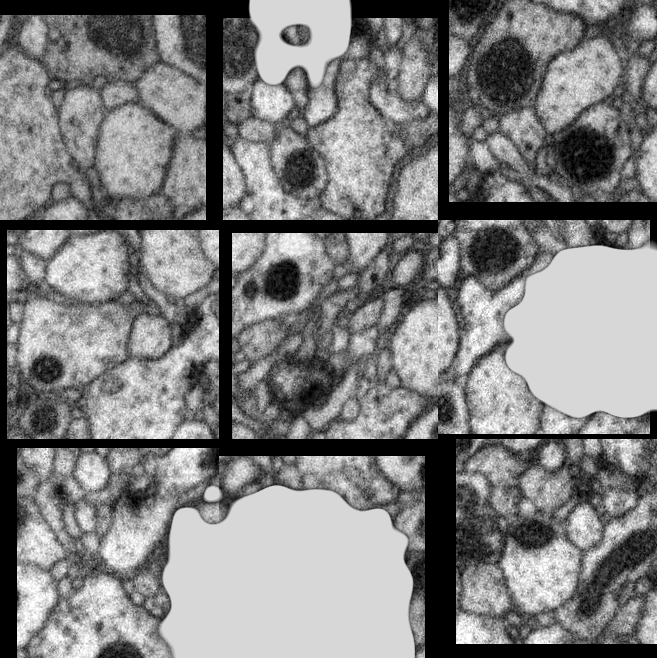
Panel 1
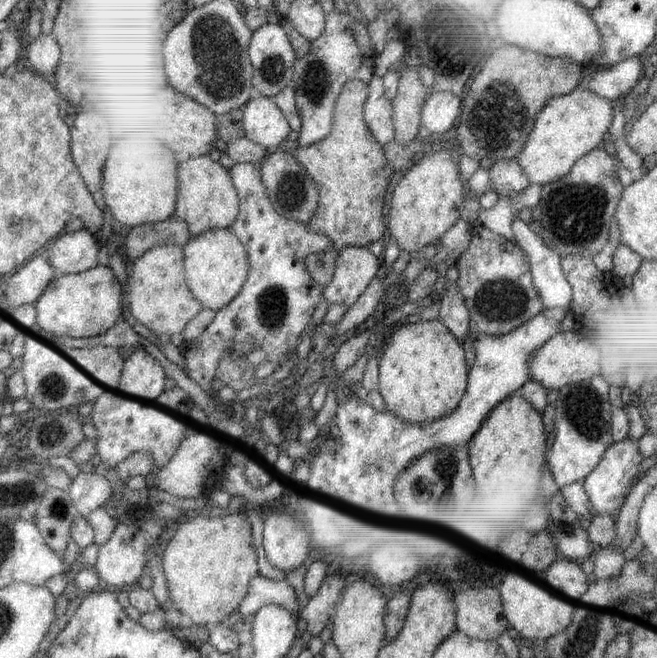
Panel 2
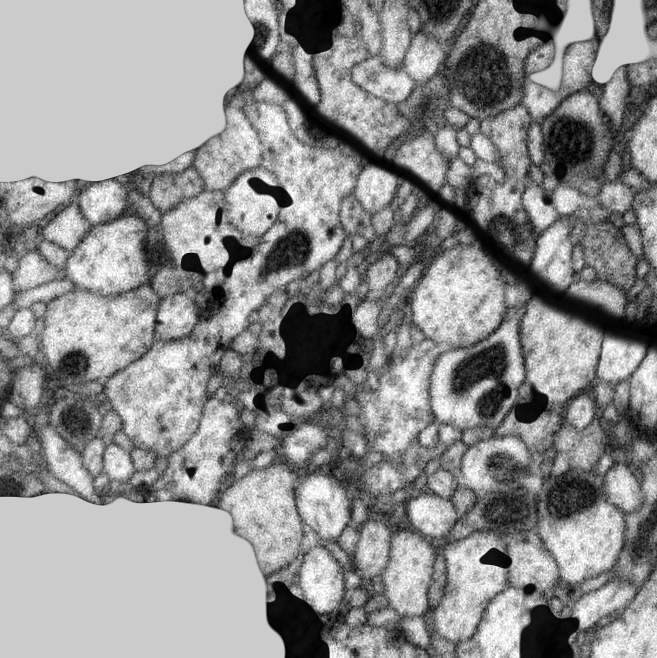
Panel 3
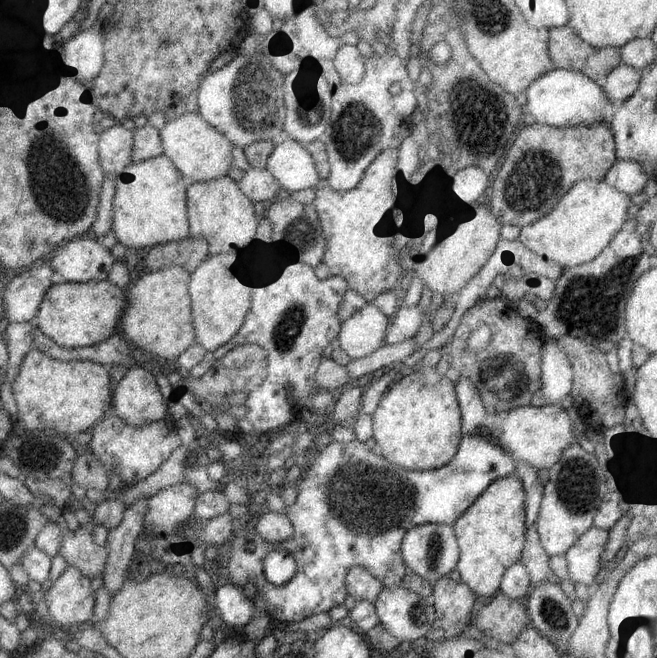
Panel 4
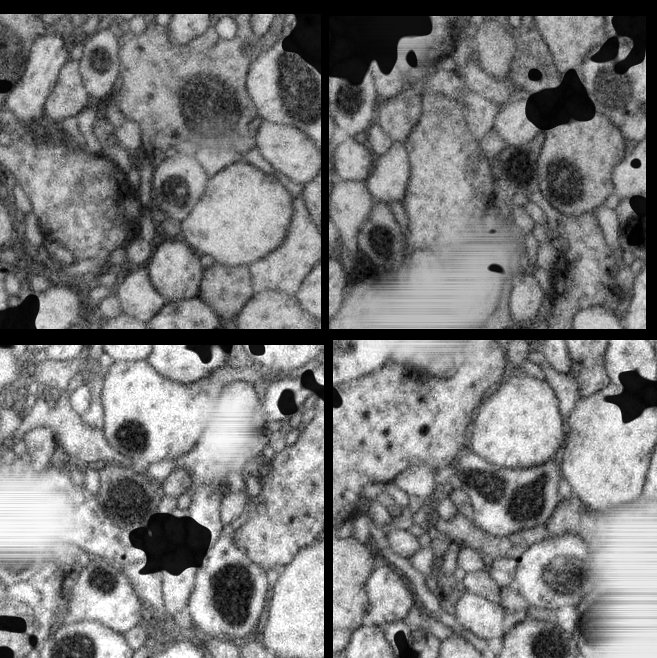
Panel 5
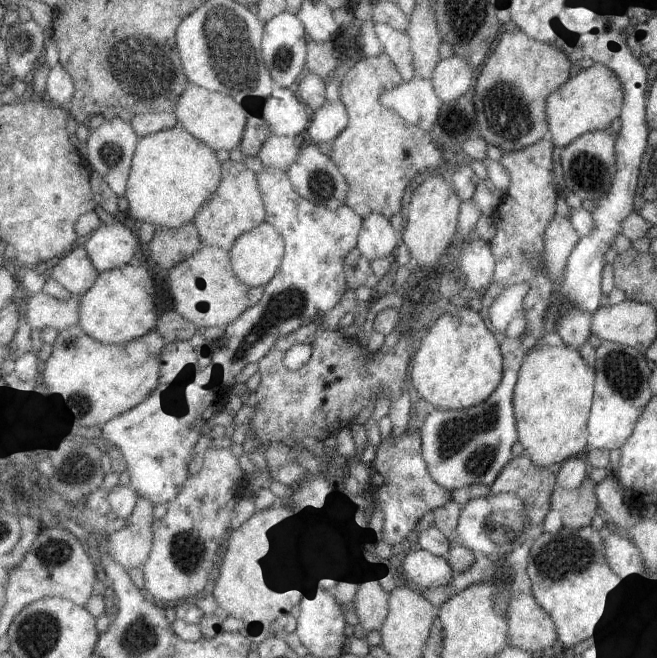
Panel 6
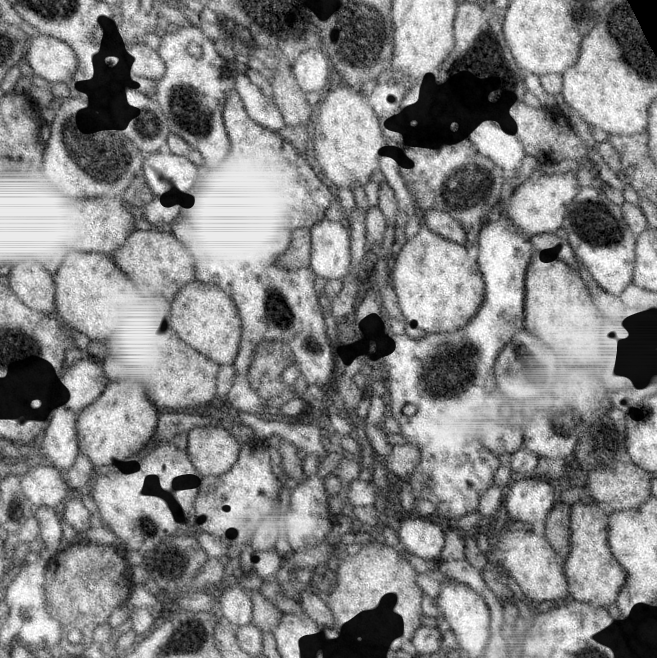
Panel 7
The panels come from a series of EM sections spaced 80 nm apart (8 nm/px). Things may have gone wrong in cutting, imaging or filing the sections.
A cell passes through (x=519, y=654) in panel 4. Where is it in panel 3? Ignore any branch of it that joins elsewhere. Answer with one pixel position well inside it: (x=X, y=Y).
(x=622, y=488)

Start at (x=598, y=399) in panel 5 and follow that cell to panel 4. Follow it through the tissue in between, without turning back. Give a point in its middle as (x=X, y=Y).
(x=490, y=536)

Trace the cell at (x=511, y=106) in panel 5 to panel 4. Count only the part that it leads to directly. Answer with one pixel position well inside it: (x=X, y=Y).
(x=466, y=187)

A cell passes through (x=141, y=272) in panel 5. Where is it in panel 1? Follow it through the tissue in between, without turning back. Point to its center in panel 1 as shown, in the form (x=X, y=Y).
(x=45, y=240)

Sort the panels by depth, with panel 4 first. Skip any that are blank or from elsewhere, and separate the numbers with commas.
4, 7, 2, 1, 3, 6, 5

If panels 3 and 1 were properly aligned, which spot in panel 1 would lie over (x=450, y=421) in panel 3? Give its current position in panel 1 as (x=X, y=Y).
(x=390, y=479)

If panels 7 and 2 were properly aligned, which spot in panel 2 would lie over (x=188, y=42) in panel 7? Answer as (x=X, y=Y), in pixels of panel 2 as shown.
(x=353, y=22)

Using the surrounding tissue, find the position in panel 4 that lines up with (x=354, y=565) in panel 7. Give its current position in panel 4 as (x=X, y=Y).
(x=171, y=579)

